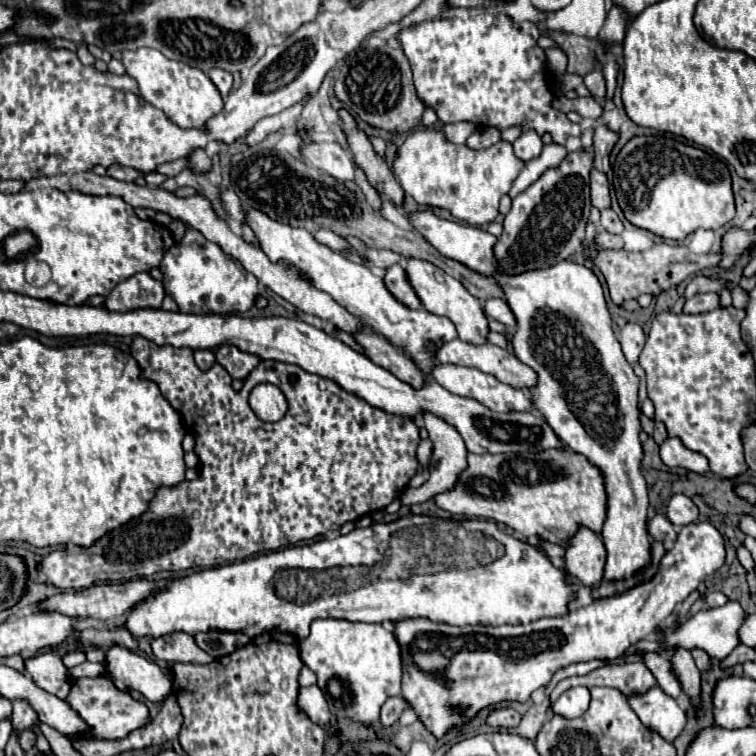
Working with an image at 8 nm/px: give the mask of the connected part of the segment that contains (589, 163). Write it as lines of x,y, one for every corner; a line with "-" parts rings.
571,152
557,168
549,168
537,182
533,182
525,192
521,192
517,198
513,198
513,206
503,222
503,234
499,236
493,254
495,254
495,266
499,272
507,276
523,274
529,270
541,270
549,268
561,260
567,260
571,254
583,248
585,240
585,226
587,220
583,218
583,206
589,200
589,172
593,168
593,154
591,152

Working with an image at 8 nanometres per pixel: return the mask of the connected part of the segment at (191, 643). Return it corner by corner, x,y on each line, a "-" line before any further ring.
167,634
163,638
153,640
151,648
159,660
165,660
169,664
175,664
175,662
209,664
213,662
213,656
203,652
191,634

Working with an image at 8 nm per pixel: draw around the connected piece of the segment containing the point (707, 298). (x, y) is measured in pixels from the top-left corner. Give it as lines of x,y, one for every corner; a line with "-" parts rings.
697,294
685,302
683,312
685,314
703,314
703,312
715,310
717,306
719,306
719,294

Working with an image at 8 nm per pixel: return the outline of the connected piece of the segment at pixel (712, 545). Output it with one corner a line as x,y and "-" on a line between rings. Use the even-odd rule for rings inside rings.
693,522
681,528
675,548
669,550
659,566
659,572
653,580
635,586
633,590
619,594
619,596
611,596
605,600
595,600
593,604
579,608
575,612
567,612
565,616
555,616
555,618
539,618
535,622
529,624
505,624
505,626
449,626
443,622
431,622
425,618
417,618
417,620
401,620
395,622
397,630
395,636
401,644
401,654
403,654
403,700
415,710
415,714
419,716
419,720
423,722
423,726
437,738
441,740
451,728
461,727
463,724
472,720
479,710
499,704
499,702
527,702
531,698
531,692
535,692
537,688
543,688
551,682
553,674
559,668
567,668
569,664
579,664
579,662
589,662
589,660
601,660
601,658
619,658
631,644
651,636
659,624
673,614
675,606
679,602
683,602
709,574
713,574
715,570
719,570
725,562
725,542
723,536
717,532
717,528
709,522
-
425,634
443,634
443,636
463,636
463,638
471,638
473,636
473,648
463,648
459,652
455,652
449,660
449,666
445,670
445,678
447,684
439,682
439,678
431,678
431,674
423,674
417,664
413,662
413,656
409,652
409,646
425,636

